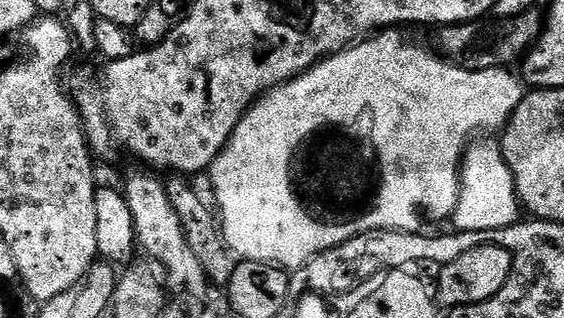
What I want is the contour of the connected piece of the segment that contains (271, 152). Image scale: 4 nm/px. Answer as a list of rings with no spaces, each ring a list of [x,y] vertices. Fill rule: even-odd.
[[[383,29],[363,38],[355,46],[338,51],[335,55],[327,55],[309,71],[302,72],[289,83],[283,83],[267,91],[243,115],[242,120],[236,125],[234,135],[226,143],[226,148],[218,154],[214,166],[208,171],[210,183],[214,186],[213,202],[220,216],[222,236],[228,240],[230,250],[239,260],[260,261],[270,263],[273,267],[297,269],[309,263],[321,251],[341,247],[344,243],[369,235],[371,231],[418,233],[425,228],[422,227],[425,223],[438,223],[441,219],[449,220],[453,216],[458,204],[462,157],[474,137],[470,135],[476,134],[477,131],[497,132],[505,128],[510,122],[510,116],[528,91],[523,80],[513,70],[475,71],[469,66],[457,67],[454,64],[457,62],[447,61],[441,54],[433,50],[430,52],[428,48],[413,43],[404,32],[402,29]]]

